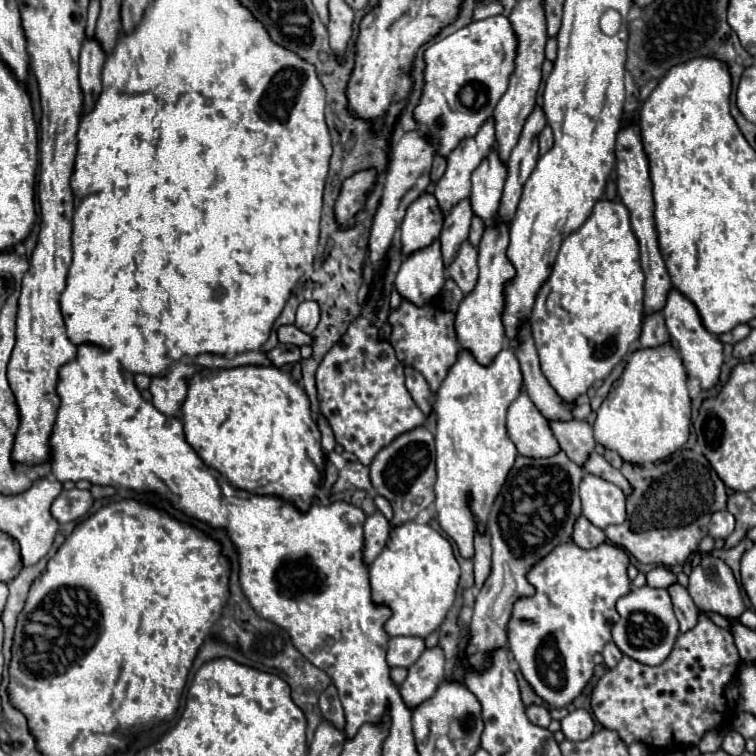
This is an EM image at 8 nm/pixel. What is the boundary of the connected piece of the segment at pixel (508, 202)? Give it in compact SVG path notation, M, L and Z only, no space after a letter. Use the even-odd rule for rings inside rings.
M535 106L533 112L529 114L521 138L517 142L517 146L513 148L509 160L507 160L507 180L505 180L505 188L503 188L503 198L501 198L501 206L497 212L497 218L503 224L509 224L515 216L515 208L519 204L521 198L521 190L525 180L529 178L529 174L533 172L537 160L539 160L539 142L537 136L543 130L543 126L547 124L543 108Z

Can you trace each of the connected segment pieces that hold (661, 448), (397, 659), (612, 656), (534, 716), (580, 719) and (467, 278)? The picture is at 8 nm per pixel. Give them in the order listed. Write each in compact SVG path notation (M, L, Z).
M667 344L651 350L641 348L625 358L623 374L619 376L619 380L615 380L607 398L597 410L593 432L595 442L599 442L609 450L615 450L625 462L641 466L647 462L663 460L673 452L677 452L689 438L689 424L691 424L691 400L687 394L687 372L675 346Z
M395 636L389 638L387 646L387 664L409 668L425 650L425 640L415 636Z
M609 642L607 646L605 646L605 650L603 650L603 658L605 658L605 664L609 666L609 668L615 668L617 666L617 662L621 660L621 650L613 644L613 642Z
M529 706L529 708L527 708L527 718L529 718L535 726L541 726L541 728L547 728L549 722L551 722L551 716L549 716L549 712L547 712L543 706Z
M577 708L573 712L569 712L563 720L561 720L561 730L565 734L567 740L571 742L579 742L579 740L587 740L593 730L595 730L595 722L591 718L591 714L583 708Z
M463 242L457 258L451 262L447 272L463 290L463 294L469 294L477 284L477 250L469 242Z

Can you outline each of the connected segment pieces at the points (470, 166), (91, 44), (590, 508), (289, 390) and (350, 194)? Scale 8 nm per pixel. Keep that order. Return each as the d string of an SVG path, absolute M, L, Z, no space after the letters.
M487 120L479 134L463 140L447 158L447 170L435 186L435 198L443 214L471 194L471 174L495 146L493 120Z
M85 40L79 58L79 84L83 90L83 114L91 112L101 94L101 70L105 54L95 40Z
M585 474L581 486L581 514L605 530L609 524L621 524L625 520L625 494L611 482Z
M239 366L239 368L231 368L231 370L203 370L199 374L195 374L189 382L189 390L187 390L187 398L181 406L183 412L183 428L185 428L185 438L187 442L193 446L193 450L199 454L199 458L213 470L217 470L219 474L223 474L231 486L245 490L249 494L257 494L257 496L277 496L281 500L291 502L293 506L297 506L301 512L307 512L309 506L315 500L315 492L321 484L323 472L325 472L325 454L321 448L321 432L317 428L317 424L311 418L311 410L309 410L309 398L305 394L305 390L285 372L281 372L275 366Z
M369 168L369 170L355 172L343 180L341 192L339 192L335 208L333 208L335 222L341 228L349 228L355 224L355 216L359 210L363 210L363 206L367 202L367 194L371 192L371 188L375 184L375 178L377 178L377 170Z

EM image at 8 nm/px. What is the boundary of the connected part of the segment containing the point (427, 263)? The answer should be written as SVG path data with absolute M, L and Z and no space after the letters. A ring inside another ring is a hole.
M437 240L425 250L419 250L403 260L401 270L395 278L395 288L403 300L415 306L425 306L433 298L437 298L439 290L443 288L443 282L445 282L445 266L441 260Z

